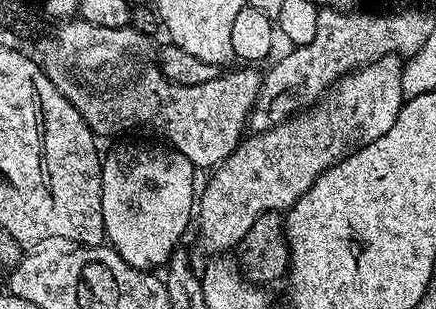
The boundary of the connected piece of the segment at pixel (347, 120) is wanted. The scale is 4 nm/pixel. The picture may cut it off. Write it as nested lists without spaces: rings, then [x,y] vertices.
[[[387,55],[382,59],[376,59],[373,63],[367,63],[365,67],[359,67],[357,71],[351,71],[350,74],[345,75],[344,78],[336,80],[335,87],[320,100],[314,107],[309,107],[306,111],[301,111],[298,115],[293,115],[284,123],[280,123],[277,127],[272,127],[263,133],[253,134],[251,137],[245,138],[237,145],[230,153],[230,157],[225,159],[219,167],[211,172],[212,180],[208,184],[203,184],[202,190],[198,195],[198,223],[200,219],[200,235],[213,247],[213,252],[228,253],[228,251],[235,248],[241,241],[242,237],[246,237],[247,231],[250,230],[251,225],[267,211],[274,211],[279,213],[287,212],[289,207],[292,207],[298,201],[298,197],[302,197],[302,193],[306,193],[306,189],[310,189],[310,185],[314,185],[314,181],[318,181],[318,177],[322,173],[326,173],[328,169],[336,163],[342,161],[347,155],[352,155],[358,149],[362,149],[366,145],[370,145],[370,141],[378,141],[378,137],[382,137],[382,133],[386,133],[394,125],[394,121],[398,121],[398,113],[401,107],[406,102],[406,96],[402,89],[402,69],[404,63],[399,55]]]

